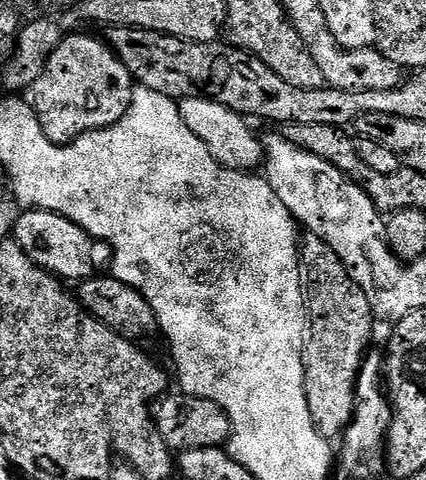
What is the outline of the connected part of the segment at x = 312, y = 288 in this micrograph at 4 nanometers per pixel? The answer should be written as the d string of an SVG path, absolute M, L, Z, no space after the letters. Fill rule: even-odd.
M304 232L299 247L299 263L309 314L303 355L307 402L319 434L335 439L347 432L355 413L355 384L368 356L367 348L371 345L377 318L369 307L369 299L365 299L365 291L353 283L341 259L337 259L337 251L333 251L325 239Z

